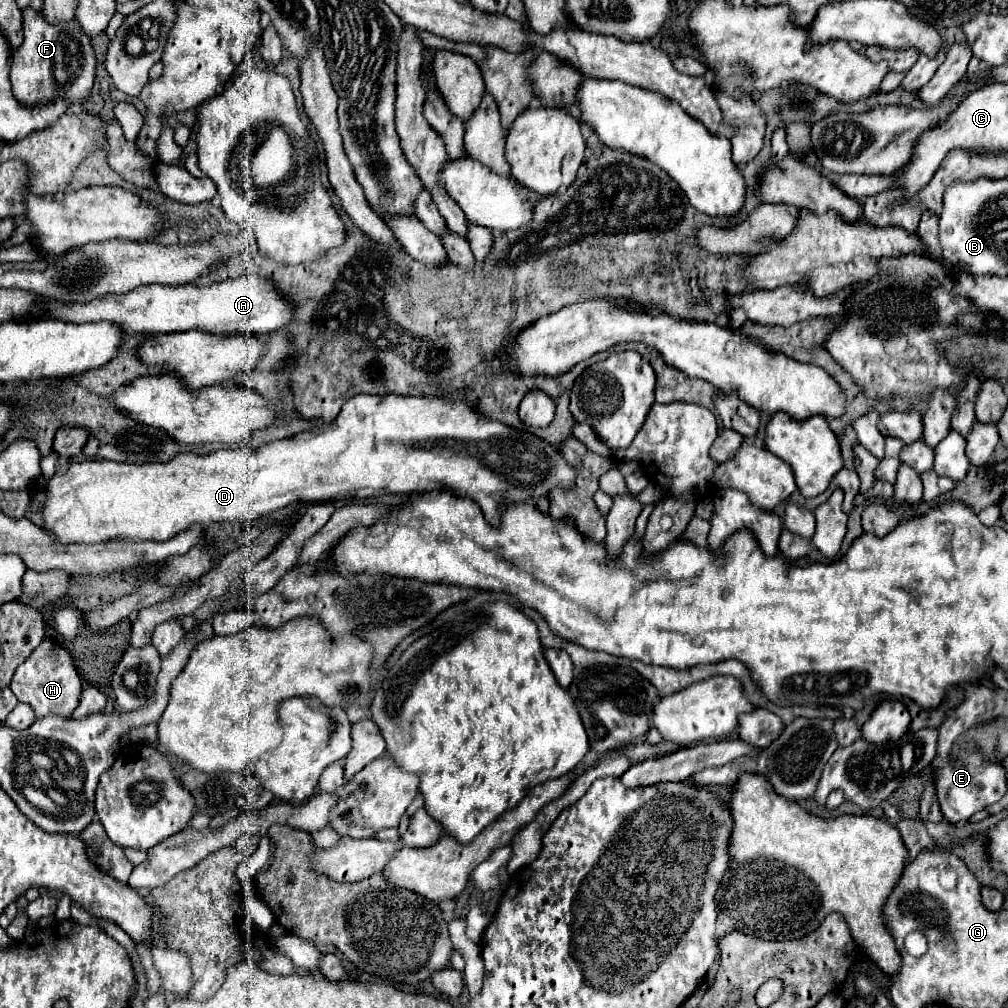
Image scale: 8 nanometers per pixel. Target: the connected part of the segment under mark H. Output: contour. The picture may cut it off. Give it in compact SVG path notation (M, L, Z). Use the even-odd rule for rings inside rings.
M45 638L31 652L31 656L17 668L9 688L13 690L13 694L17 696L19 702L25 702L33 708L37 718L43 718L47 714L57 714L57 716L69 718L79 704L81 678L73 666L71 654L65 648L61 648L59 644Z

